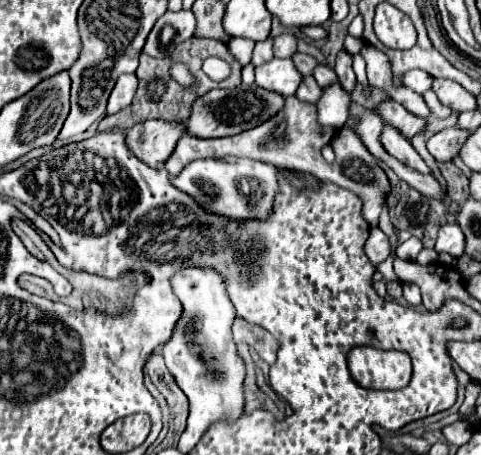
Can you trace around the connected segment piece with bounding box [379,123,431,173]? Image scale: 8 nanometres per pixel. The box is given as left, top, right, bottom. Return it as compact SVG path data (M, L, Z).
M383 125L383 133L379 135L379 141L383 145L383 149L387 149L387 153L391 153L391 157L399 159L401 163L421 171L421 173L431 173L431 169L427 167L427 163L419 157L419 153L413 149L411 141L405 139L395 127L391 125Z

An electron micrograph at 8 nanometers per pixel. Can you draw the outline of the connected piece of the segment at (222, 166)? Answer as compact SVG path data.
M197 159L191 161L177 177L173 185L189 193L207 211L231 217L231 219L263 219L269 215L273 197L277 195L277 169L273 165L253 159Z

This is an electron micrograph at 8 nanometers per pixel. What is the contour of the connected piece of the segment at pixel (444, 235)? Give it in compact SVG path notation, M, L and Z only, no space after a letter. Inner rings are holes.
M449 223L439 229L439 239L435 245L437 253L449 253L451 257L461 257L465 253L465 237L459 225Z

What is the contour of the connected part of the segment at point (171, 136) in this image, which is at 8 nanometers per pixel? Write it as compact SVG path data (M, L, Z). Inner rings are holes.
M145 121L129 129L127 147L129 151L147 163L149 167L161 167L173 153L177 141L185 133L185 123L177 121Z

